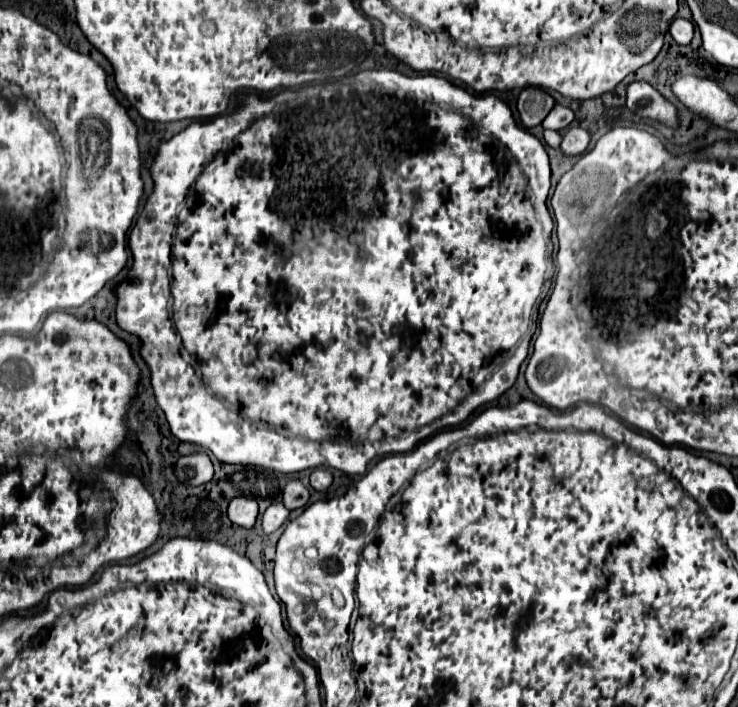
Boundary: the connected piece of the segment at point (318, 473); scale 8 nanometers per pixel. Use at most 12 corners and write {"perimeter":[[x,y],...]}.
{"perimeter":[[314,469],[310,485],[316,491],[326,491],[332,483],[328,469]]}

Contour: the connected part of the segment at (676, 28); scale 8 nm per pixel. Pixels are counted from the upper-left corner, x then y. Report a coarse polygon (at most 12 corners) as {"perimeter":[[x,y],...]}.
{"perimeter":[[686,19],[670,23],[670,35],[678,45],[690,45],[694,25]]}

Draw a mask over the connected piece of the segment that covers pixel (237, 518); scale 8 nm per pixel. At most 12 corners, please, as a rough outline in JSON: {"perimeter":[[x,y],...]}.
{"perimeter":[[234,497],[228,519],[240,527],[252,527],[258,503],[250,497]]}

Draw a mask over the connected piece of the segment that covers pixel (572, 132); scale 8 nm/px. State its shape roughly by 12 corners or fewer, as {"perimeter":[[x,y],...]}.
{"perimeter":[[570,127],[560,149],[566,155],[580,155],[590,143],[582,127]]}

